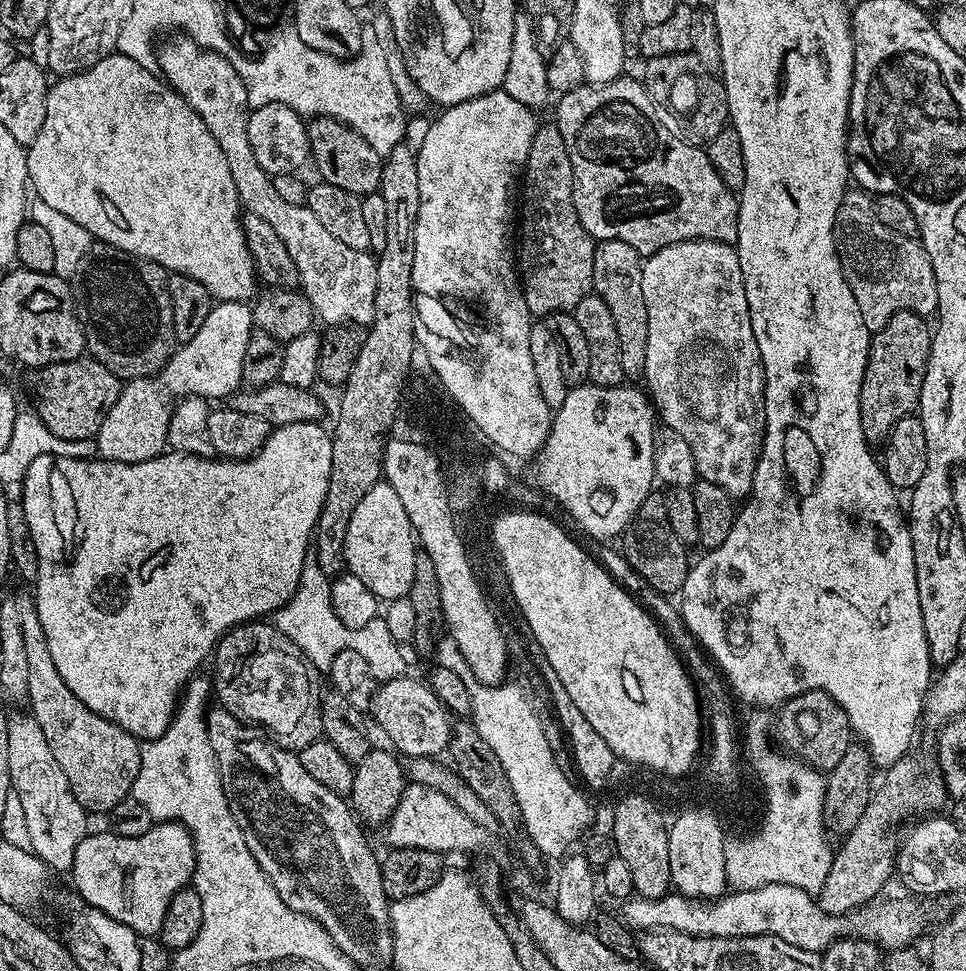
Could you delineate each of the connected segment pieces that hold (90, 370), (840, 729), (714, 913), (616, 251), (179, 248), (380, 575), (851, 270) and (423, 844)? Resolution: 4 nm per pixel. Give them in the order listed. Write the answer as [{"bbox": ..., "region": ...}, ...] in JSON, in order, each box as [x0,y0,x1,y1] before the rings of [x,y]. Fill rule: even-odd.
[{"bbox":[35,358,122,441],"region":[[[81,358],[70,362],[48,364],[39,369],[36,376],[35,411],[40,421],[58,438],[63,440],[91,441],[99,433],[106,414],[118,398],[122,381],[102,362],[91,358]]]},{"bbox":[774,690,854,770],"region":[[[810,690],[785,700],[780,710],[780,717],[777,715],[774,720],[775,739],[779,743],[781,740],[789,753],[821,770],[831,770],[837,766],[853,743],[854,733],[848,725],[846,710],[842,710],[842,706],[838,706],[838,702],[822,690]]]},{"bbox":[622,883,847,954],"region":[[[786,883],[739,889],[725,893],[714,901],[687,898],[677,892],[669,892],[660,899],[629,899],[622,908],[624,922],[634,930],[667,930],[710,937],[774,936],[799,949],[817,954],[847,935],[844,929],[846,915],[825,913],[811,893]]]},{"bbox":[592,240,650,377],"region":[[[601,240],[594,250],[594,278],[592,292],[610,306],[610,314],[614,317],[614,330],[618,330],[618,354],[622,362],[625,377],[643,377],[646,366],[646,337],[650,334],[650,322],[646,318],[646,298],[642,298],[642,270],[644,260],[634,246],[626,246],[621,240]]]},{"bbox":[26,54,258,301],"region":[[[113,54],[99,60],[93,68],[76,72],[72,76],[59,77],[48,90],[46,118],[42,122],[42,130],[38,130],[38,136],[26,148],[31,191],[35,198],[58,210],[61,216],[72,218],[79,226],[84,226],[99,243],[113,244],[131,256],[141,256],[144,260],[153,260],[155,264],[161,264],[169,273],[180,272],[183,276],[202,282],[202,286],[206,286],[213,301],[251,301],[254,296],[252,291],[255,290],[256,284],[258,285],[258,275],[244,237],[242,205],[238,190],[234,178],[230,176],[230,166],[226,166],[222,146],[214,142],[214,134],[206,130],[206,122],[202,122],[199,114],[172,89],[172,85],[152,71],[151,67],[140,64],[134,58]]]},{"bbox":[344,481,417,602],"region":[[[388,481],[375,483],[351,514],[344,543],[347,571],[361,579],[377,599],[384,602],[403,599],[407,597],[414,578],[417,551],[412,523],[409,522],[409,515],[406,514],[398,493]]]},{"bbox":[832,186,938,333],"region":[[[852,186],[844,193],[832,233],[836,236],[836,253],[844,277],[869,333],[882,330],[899,312],[916,312],[925,318],[935,313],[938,286],[926,250],[919,239],[890,230],[878,218],[875,199],[863,188]]]},{"bbox":[386,783,493,854],"region":[[[409,783],[402,798],[388,819],[386,825],[389,845],[392,848],[417,848],[441,854],[448,852],[484,852],[492,844],[493,833],[487,828],[478,826],[474,818],[466,818],[458,806],[446,794],[430,786]]]}]

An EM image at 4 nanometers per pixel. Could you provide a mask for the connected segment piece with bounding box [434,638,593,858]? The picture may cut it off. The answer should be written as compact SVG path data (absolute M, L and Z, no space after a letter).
M451 638L439 639L434 647L435 654L435 663L439 667L454 670L454 674L458 674L462 682L466 682L466 690L470 690L472 699L470 723L482 736L483 741L490 744L502 762L518 809L521 810L522 828L526 836L537 844L544 857L563 857L571 849L568 847L576 839L577 843L593 827L592 804L583 796L585 793L579 787L576 789L572 785L573 777L568 777L560 769L535 706L516 684L483 684L470 670L470 662L466 662L466 658Z

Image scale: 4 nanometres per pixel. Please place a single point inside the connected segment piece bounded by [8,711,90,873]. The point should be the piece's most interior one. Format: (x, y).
(56, 821)

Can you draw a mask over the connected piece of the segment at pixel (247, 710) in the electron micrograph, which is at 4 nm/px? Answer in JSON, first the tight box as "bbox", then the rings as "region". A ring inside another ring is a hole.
{"bbox":[214,622,324,750],"region":[[[268,622],[237,624],[236,627],[221,636],[219,644],[214,649],[214,661],[216,660],[214,688],[217,693],[220,691],[220,696],[224,699],[221,700],[223,707],[239,716],[241,721],[251,722],[261,729],[264,727],[269,732],[267,735],[280,748],[299,750],[310,746],[310,742],[321,739],[324,731],[322,710],[320,709],[321,673],[304,655],[304,652],[298,650],[298,646],[294,646],[292,639],[280,632],[275,623],[264,623]]]}

